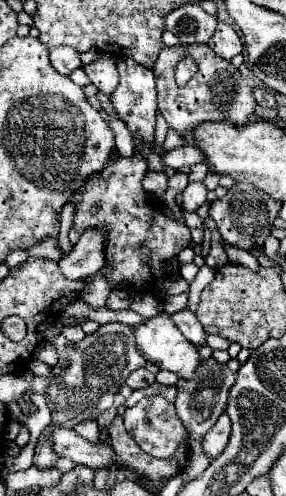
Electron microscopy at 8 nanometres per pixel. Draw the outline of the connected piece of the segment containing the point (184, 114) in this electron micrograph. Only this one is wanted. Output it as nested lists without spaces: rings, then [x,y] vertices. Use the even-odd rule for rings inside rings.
[[[176,45],[176,47],[164,47],[152,67],[152,73],[156,75],[156,91],[158,91],[158,109],[166,123],[182,135],[190,145],[196,145],[194,141],[194,129],[200,123],[206,121],[228,121],[236,127],[244,127],[254,119],[256,99],[254,89],[244,81],[240,71],[220,55],[216,55],[208,45]],[[180,57],[192,57],[198,65],[198,73],[184,85],[178,87],[174,81],[174,71],[180,61]]]

